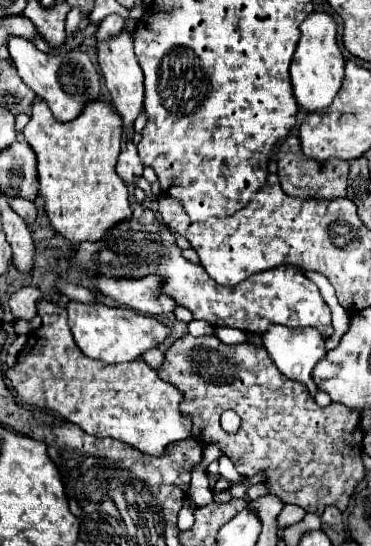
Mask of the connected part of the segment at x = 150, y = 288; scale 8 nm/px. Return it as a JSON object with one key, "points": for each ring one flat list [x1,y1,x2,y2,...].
{"points":[[146,275,142,279,110,279,110,277,96,277,94,285,96,291,114,299,120,305,128,305,146,315,164,315,172,313,176,303,166,293,158,291,158,281,164,277]]}

